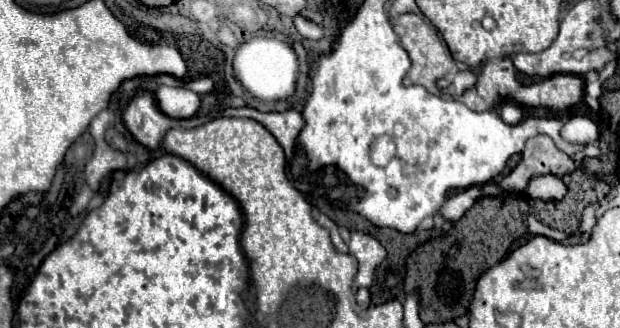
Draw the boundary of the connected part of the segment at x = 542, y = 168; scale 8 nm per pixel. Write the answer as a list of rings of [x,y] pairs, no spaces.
[[[536,136],[528,140],[528,146],[522,152],[520,164],[500,182],[500,188],[506,192],[524,192],[530,178],[542,174],[566,176],[576,170],[574,160],[560,152],[548,136]]]

